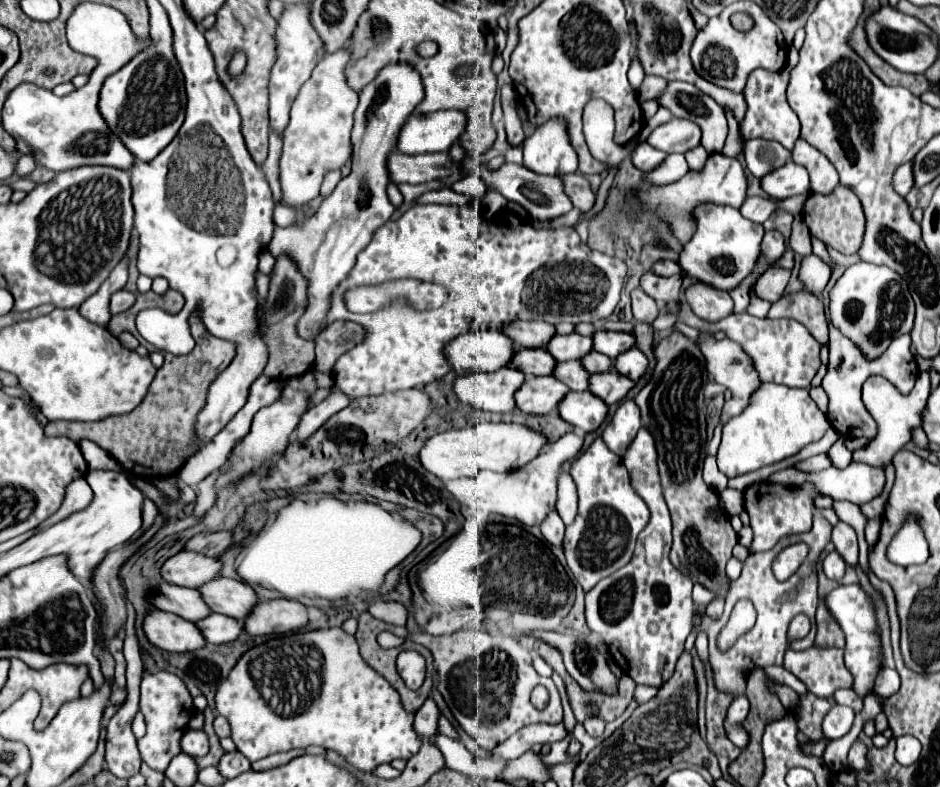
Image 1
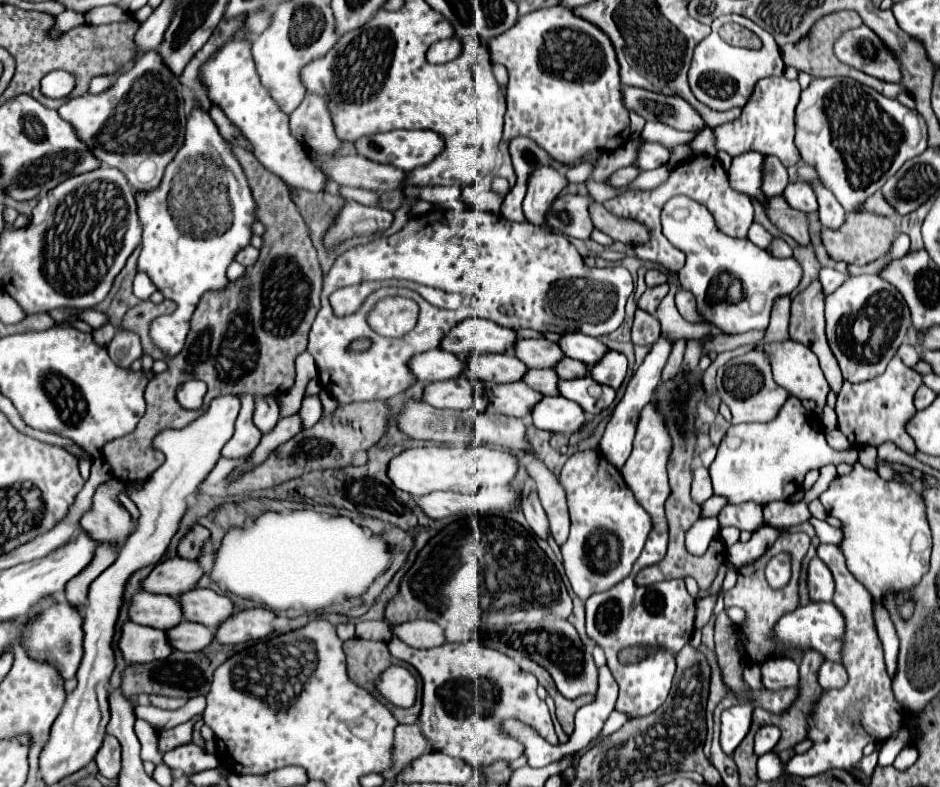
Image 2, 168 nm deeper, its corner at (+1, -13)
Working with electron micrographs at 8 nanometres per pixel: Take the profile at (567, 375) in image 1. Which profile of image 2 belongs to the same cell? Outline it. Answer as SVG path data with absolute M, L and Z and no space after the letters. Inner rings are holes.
M528 369L524 383L536 389L542 395L560 395L558 393L558 375L554 369Z

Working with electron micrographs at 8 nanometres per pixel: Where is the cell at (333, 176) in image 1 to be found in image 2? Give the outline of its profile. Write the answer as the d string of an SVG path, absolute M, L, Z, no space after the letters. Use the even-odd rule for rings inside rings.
M232 39L206 59L206 63L200 67L200 83L206 87L206 95L210 103L218 105L230 123L238 127L240 133L250 141L252 153L270 173L278 175L290 187L322 191L326 177L310 163L304 149L300 149L298 141L290 133L290 117L282 113L282 109L272 101L270 93L260 83L250 47L252 43L246 39Z

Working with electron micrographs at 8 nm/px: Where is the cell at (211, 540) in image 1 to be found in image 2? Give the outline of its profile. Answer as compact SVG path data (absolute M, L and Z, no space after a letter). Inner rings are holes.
M194 525L178 543L178 555L186 557L186 559L196 559L200 553L202 543L208 539L210 531L202 525Z

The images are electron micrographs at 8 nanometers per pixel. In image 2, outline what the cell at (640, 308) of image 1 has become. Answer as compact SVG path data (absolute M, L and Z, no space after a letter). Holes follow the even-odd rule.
M638 309L636 311L636 317L634 317L634 325L632 325L632 343L634 345L652 345L658 337L660 337L660 321Z

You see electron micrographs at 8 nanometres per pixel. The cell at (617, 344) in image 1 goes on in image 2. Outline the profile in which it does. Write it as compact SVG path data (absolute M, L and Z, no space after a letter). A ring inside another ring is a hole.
M562 333L558 345L566 357L578 359L586 365L594 365L608 351L606 345L602 345L598 339L592 339L584 333Z

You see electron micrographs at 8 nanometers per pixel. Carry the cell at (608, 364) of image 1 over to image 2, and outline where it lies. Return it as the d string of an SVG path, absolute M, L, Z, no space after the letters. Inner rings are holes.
M568 357L560 359L554 365L554 369L560 373L560 379L574 379L574 377L580 377L580 375L582 377L588 375L588 367L584 367L582 361L574 361L574 359L568 359Z

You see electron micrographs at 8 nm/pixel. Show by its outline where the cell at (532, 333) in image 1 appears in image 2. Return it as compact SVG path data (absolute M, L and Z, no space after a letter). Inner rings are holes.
M468 317L466 321L456 323L448 337L440 343L440 349L454 355L470 355L470 353L506 353L518 335L514 329L500 327L488 319Z

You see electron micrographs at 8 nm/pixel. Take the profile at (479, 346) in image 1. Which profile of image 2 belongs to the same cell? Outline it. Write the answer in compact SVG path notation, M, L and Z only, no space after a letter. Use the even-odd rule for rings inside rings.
M430 349L428 353L418 353L408 361L408 369L422 383L456 379L464 373L464 357L446 353L442 349Z

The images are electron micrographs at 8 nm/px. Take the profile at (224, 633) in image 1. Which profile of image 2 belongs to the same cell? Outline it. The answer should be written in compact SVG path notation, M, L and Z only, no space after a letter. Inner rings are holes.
M182 621L180 625L174 625L170 631L166 631L168 643L176 651L200 651L206 645L214 641L214 631L206 629L204 625Z

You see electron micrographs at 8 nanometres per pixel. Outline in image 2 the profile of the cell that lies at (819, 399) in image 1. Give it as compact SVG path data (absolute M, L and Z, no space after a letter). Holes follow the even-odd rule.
M825 405L821 415L819 416L821 424L825 431L831 431L837 427L837 416L834 409Z

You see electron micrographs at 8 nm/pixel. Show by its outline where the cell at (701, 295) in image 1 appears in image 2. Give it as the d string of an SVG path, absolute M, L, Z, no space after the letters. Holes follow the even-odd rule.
M680 289L680 291L676 293L676 307L678 307L680 315L682 315L686 321L692 321L692 323L700 323L700 321L702 321L702 317L700 317L698 311L696 311L696 301L694 301L692 293Z

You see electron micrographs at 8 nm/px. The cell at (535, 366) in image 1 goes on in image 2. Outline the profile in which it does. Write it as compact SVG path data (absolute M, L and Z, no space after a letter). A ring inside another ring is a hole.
M472 353L466 357L464 377L472 381L484 381L488 385L512 383L512 381L520 381L526 369L528 367L510 353L502 353L502 355L500 353L494 353L494 355Z

